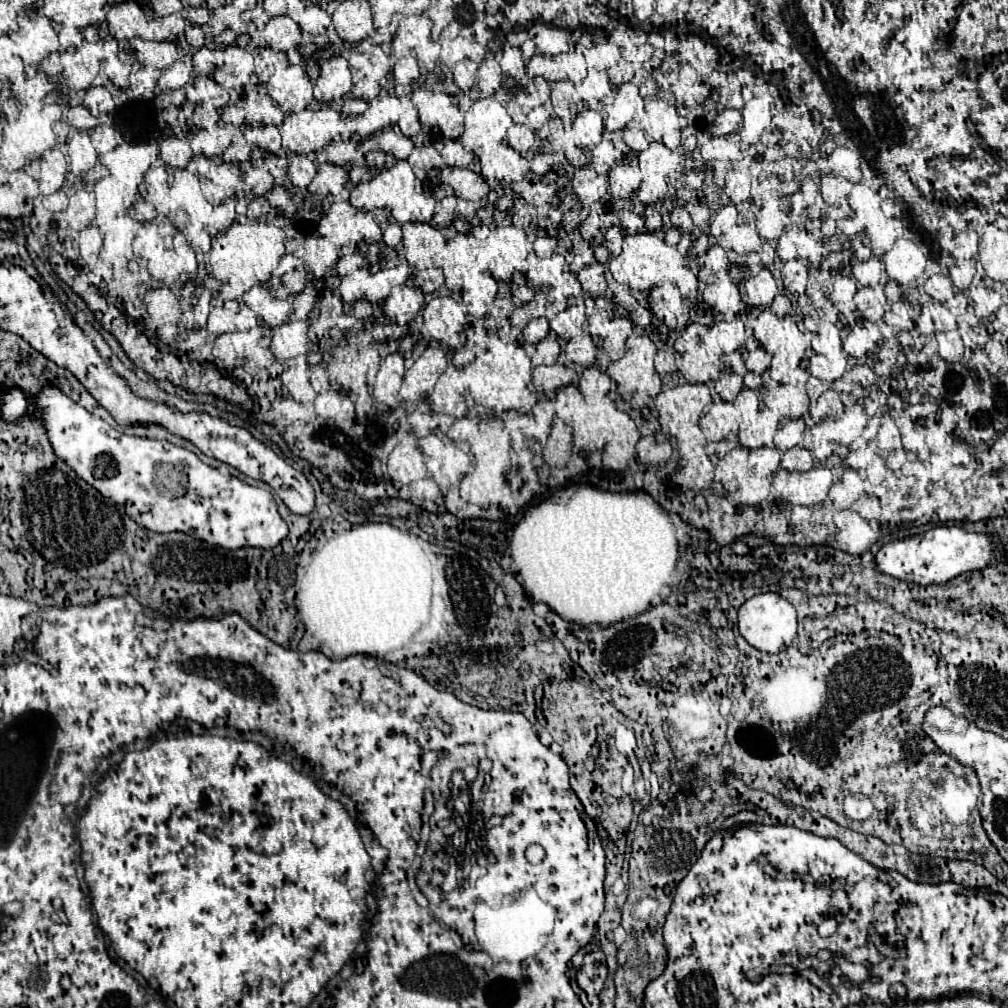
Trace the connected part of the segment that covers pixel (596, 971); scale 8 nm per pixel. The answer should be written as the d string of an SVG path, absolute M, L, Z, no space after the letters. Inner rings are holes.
M593 951L585 955L583 967L577 973L577 983L589 997L589 1001L599 1001L599 993L607 979L607 963L603 951Z

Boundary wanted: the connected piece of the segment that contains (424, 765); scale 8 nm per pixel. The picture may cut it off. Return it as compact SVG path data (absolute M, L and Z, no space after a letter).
M423 751L421 757L421 773L430 773L438 761L438 754L434 751Z

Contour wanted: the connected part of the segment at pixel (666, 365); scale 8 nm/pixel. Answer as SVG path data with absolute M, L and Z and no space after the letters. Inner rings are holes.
M660 350L654 358L654 367L655 370L662 376L668 373L679 373L679 367L681 367L681 359L683 355L677 351L673 350L674 353L671 353L671 350L665 351Z

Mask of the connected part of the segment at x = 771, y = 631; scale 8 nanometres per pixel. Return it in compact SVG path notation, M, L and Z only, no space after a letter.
M777 593L755 595L745 601L739 609L739 633L741 637L759 651L765 653L781 653L791 645L797 635L797 615L793 605Z

